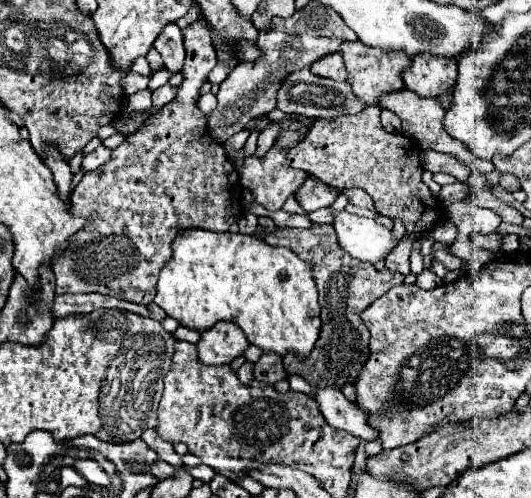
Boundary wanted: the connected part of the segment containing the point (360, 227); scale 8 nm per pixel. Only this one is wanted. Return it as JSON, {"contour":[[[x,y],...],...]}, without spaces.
{"contour":[[[337,197],[329,207],[333,211],[333,227],[339,247],[359,261],[369,261],[373,265],[377,261],[383,261],[395,247],[391,231],[373,219],[347,213],[347,204],[347,197]]]}

